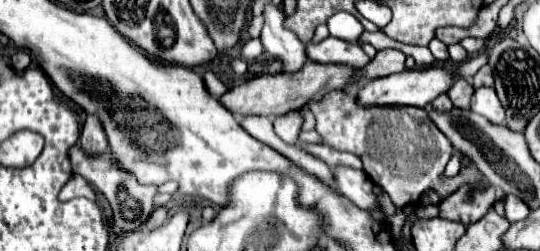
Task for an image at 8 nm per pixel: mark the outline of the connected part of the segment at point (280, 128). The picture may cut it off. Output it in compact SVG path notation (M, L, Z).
M299 110L295 112L289 112L287 116L279 116L275 120L275 134L279 138L283 138L287 144L295 144L297 142L297 136L299 136L299 130L301 130L301 114Z

